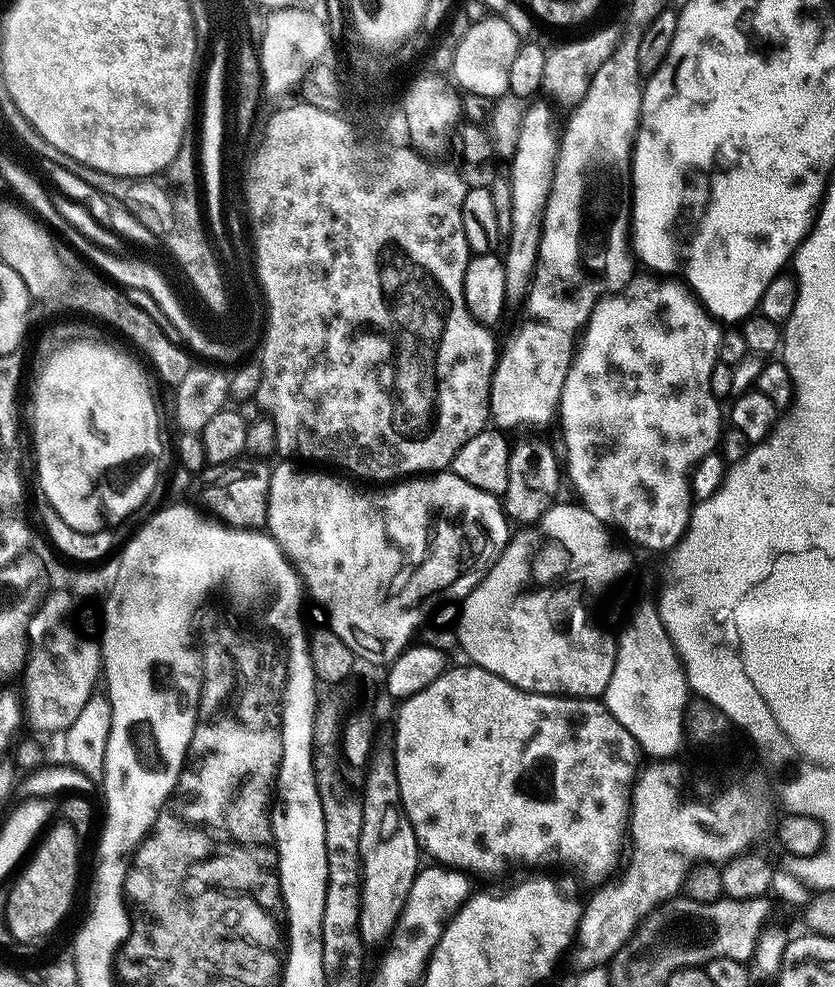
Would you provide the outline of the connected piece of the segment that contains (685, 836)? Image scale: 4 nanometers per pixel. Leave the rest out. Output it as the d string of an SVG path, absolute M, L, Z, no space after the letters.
M652 762L639 773L632 788L632 810L630 813L630 852L632 862L624 877L617 884L605 883L597 887L596 892L583 905L580 923L576 925L574 947L571 949L572 960L577 969L598 968L607 965L613 956L623 949L641 922L653 909L681 895L684 879L691 867L700 861L725 862L732 859L732 848L736 840L724 840L716 828L704 828L704 808L692 808L692 799L688 804L676 800L676 788L672 788L672 762Z

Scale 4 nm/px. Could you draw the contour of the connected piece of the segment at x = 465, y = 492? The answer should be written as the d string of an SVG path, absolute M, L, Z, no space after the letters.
M280 463L284 464L278 465L268 476L267 531L279 542L284 555L291 560L292 567L300 573L307 595L309 592L324 607L324 612L328 615L327 627L346 646L368 658L381 656L385 662L395 660L405 648L413 643L414 638L412 638L412 635L416 631L417 635L425 627L426 621L424 619L439 604L463 601L465 597L475 590L478 582L482 582L482 578L492 569L494 562L504 553L504 548L507 546L512 534L511 530L508 530L510 520L503 509L501 499L490 495L486 491L478 490L478 486L474 486L466 478L462 478L451 470L436 470L431 474L420 474L415 478L404 478L399 482L393 483L396 484L393 488L380 488L377 492L363 492L362 489L355 488L354 485L347 484L346 481L339 480L338 477L331 476L328 472L303 472L300 469L303 467L297 466L295 463Z

